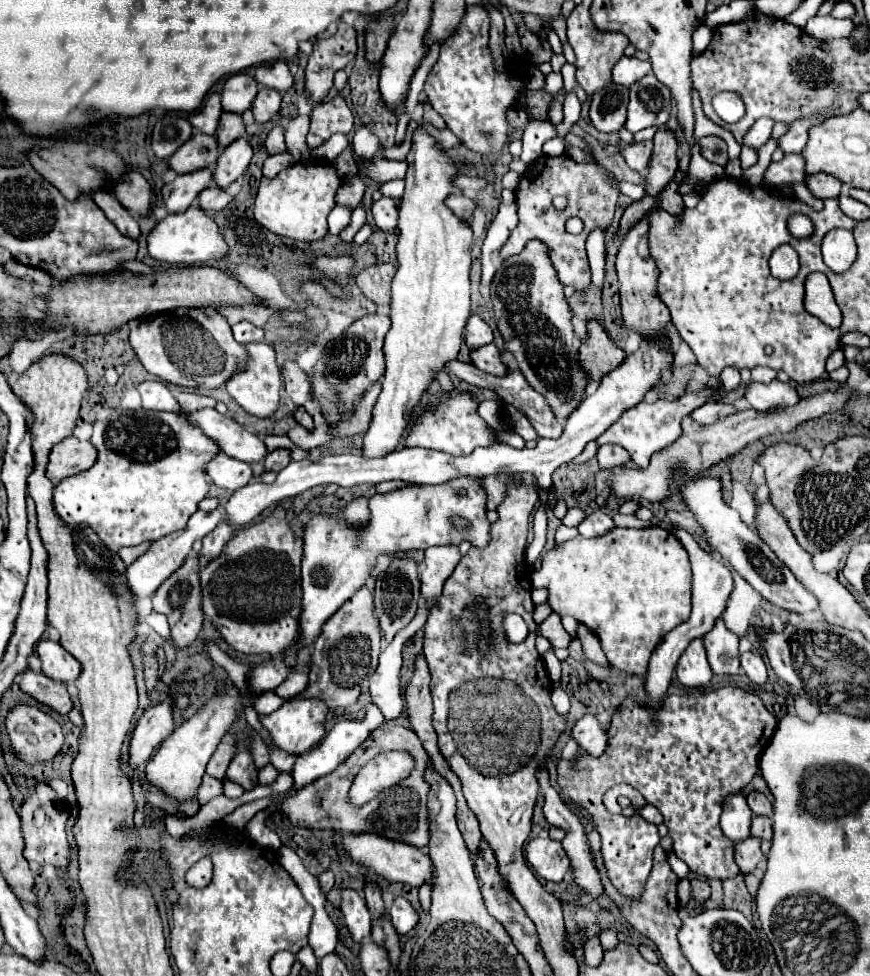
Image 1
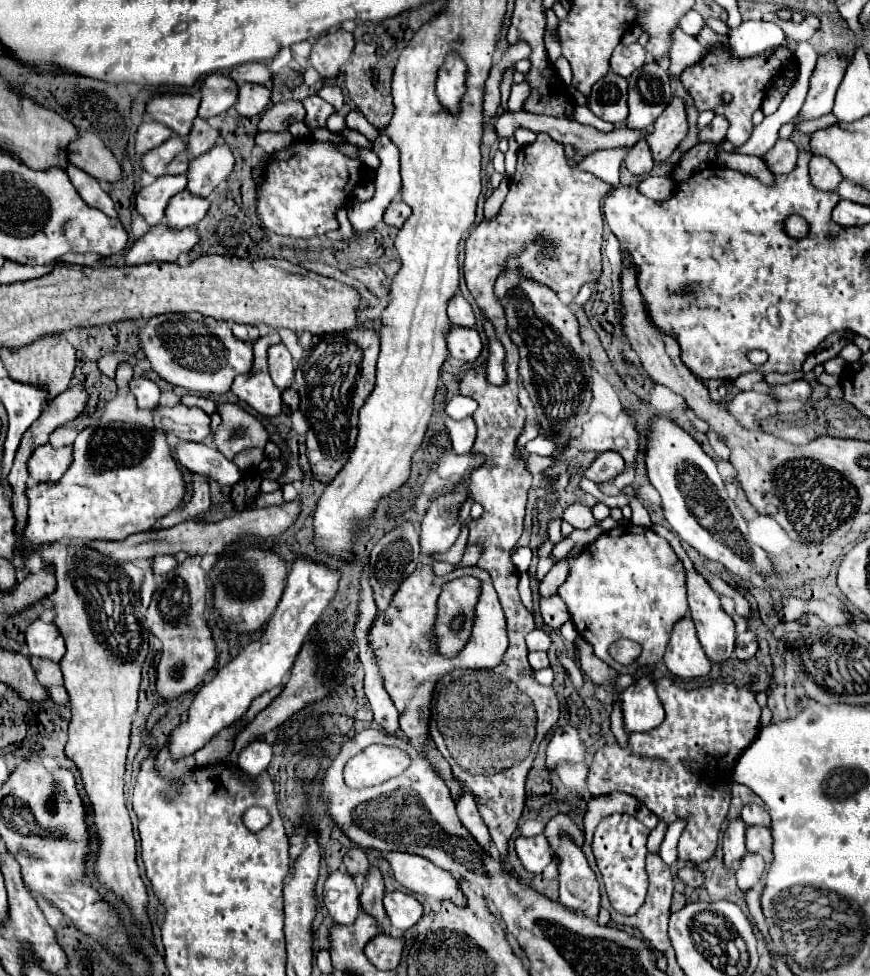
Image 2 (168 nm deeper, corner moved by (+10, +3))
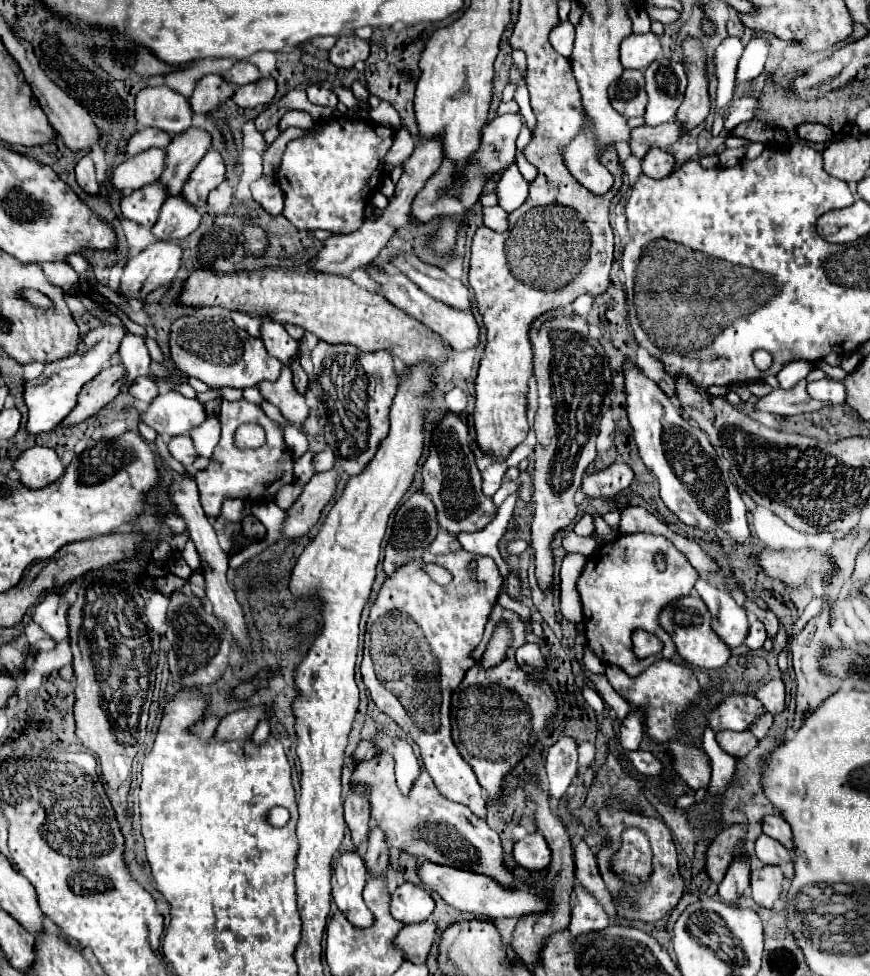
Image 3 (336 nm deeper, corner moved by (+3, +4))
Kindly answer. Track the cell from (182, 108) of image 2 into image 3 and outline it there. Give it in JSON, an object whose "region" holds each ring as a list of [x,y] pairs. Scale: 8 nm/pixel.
{"region":[[[168,86],[144,88],[136,96],[138,126],[152,126],[170,134],[182,134],[190,128],[192,114],[190,100]]]}

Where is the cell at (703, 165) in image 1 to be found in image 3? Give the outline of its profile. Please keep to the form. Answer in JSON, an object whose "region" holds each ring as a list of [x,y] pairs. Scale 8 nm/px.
{"region":[[[754,36],[742,52],[742,58],[738,62],[738,72],[736,72],[735,88],[740,82],[748,82],[754,80],[756,76],[762,74],[766,58],[768,58],[768,50],[770,50],[770,40],[764,36]]]}

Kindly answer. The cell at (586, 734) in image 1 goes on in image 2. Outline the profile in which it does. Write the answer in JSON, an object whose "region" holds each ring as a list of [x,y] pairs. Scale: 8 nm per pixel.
{"region":[[[571,725],[557,727],[547,745],[547,771],[553,773],[561,761],[579,763],[585,757],[585,745],[579,739],[579,731]]]}

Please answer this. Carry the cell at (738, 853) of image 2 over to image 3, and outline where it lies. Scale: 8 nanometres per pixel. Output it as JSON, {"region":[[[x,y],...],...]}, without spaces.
{"region":[[[738,858],[738,862],[730,864],[730,870],[726,872],[724,880],[718,886],[718,894],[726,902],[732,902],[744,894],[744,890],[748,888],[748,882],[750,882],[750,868],[752,868],[752,860],[742,862],[742,858]]]}

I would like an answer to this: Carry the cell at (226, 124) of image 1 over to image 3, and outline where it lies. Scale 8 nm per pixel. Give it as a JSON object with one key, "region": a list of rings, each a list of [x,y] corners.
{"region":[[[190,126],[184,134],[176,136],[170,146],[166,148],[166,170],[160,178],[168,186],[168,194],[174,196],[182,190],[186,184],[190,172],[196,168],[196,164],[202,160],[202,156],[212,146],[212,136],[198,126]]]}

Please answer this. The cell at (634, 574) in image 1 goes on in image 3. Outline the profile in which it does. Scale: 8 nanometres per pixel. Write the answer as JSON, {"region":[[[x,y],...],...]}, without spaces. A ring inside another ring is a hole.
{"region":[[[646,532],[624,534],[622,538],[618,536],[616,540],[602,544],[594,550],[594,554],[588,556],[586,566],[578,578],[578,594],[584,610],[588,646],[602,662],[620,666],[622,670],[626,670],[628,676],[638,676],[650,664],[672,658],[676,646],[670,634],[666,634],[666,630],[658,626],[658,614],[662,612],[662,606],[666,606],[666,602],[690,594],[696,578],[698,572],[690,566],[686,556],[678,552],[674,544],[668,542],[664,536]],[[656,554],[664,556],[666,570],[662,572],[656,568]],[[638,628],[652,632],[662,640],[664,648],[660,654],[644,659],[638,659],[632,654],[630,636]]]}

